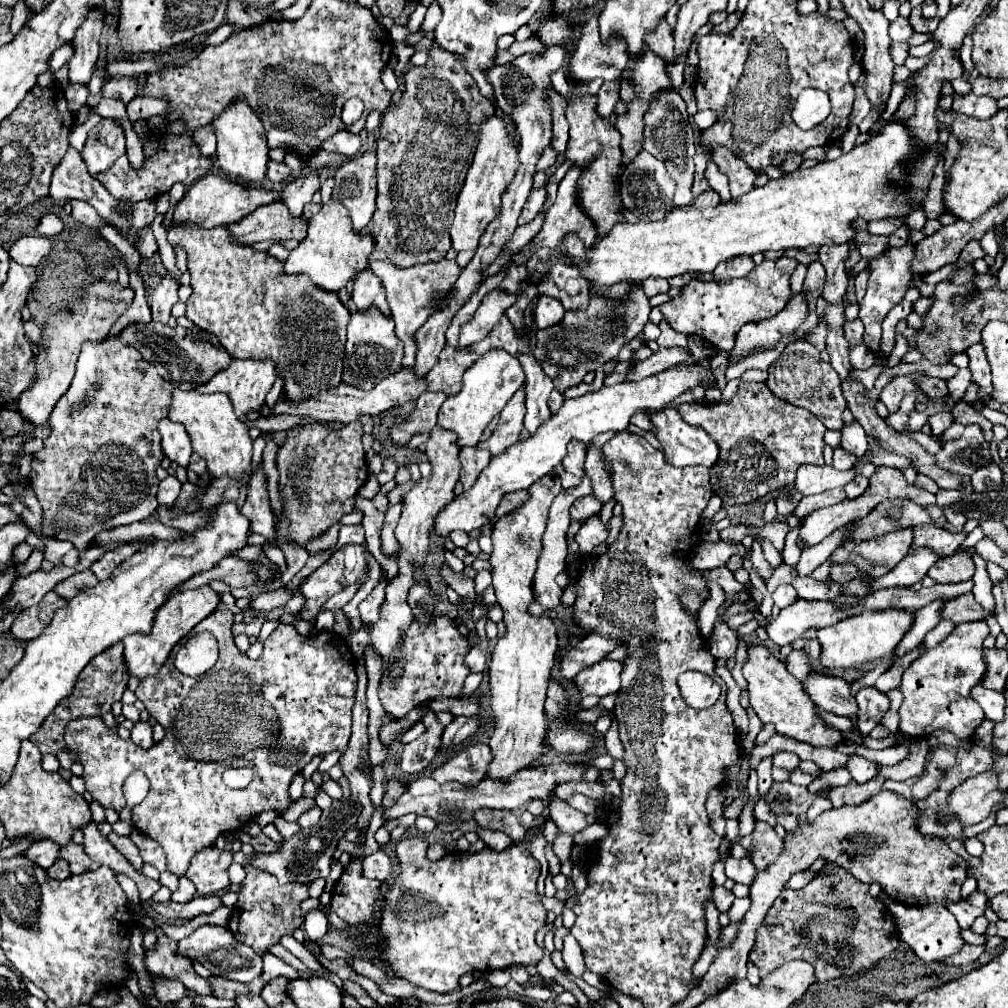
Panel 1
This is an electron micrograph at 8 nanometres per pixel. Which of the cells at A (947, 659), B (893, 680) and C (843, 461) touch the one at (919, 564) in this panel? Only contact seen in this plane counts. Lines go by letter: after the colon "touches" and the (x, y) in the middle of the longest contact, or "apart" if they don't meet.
A: apart
B: apart
C: apart

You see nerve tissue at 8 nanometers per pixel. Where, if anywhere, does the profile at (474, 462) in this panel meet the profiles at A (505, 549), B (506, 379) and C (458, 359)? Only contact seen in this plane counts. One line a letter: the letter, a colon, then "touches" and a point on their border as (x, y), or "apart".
A: apart
B: touches (469, 445)
C: apart

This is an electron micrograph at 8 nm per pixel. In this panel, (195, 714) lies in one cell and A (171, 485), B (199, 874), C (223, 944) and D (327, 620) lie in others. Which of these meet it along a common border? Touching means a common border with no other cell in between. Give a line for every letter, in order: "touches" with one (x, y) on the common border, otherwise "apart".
A: apart
B: touches (193, 856)
C: apart
D: touches (323, 630)

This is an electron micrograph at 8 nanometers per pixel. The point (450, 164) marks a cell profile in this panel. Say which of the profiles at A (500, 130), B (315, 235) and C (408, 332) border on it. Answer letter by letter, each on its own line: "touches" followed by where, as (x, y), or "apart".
A: touches (465, 177)
B: touches (374, 241)
C: touches (408, 266)

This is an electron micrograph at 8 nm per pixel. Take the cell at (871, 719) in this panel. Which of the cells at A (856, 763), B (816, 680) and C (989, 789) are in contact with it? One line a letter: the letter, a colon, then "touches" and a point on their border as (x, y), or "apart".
A: apart
B: touches (857, 707)
C: apart

